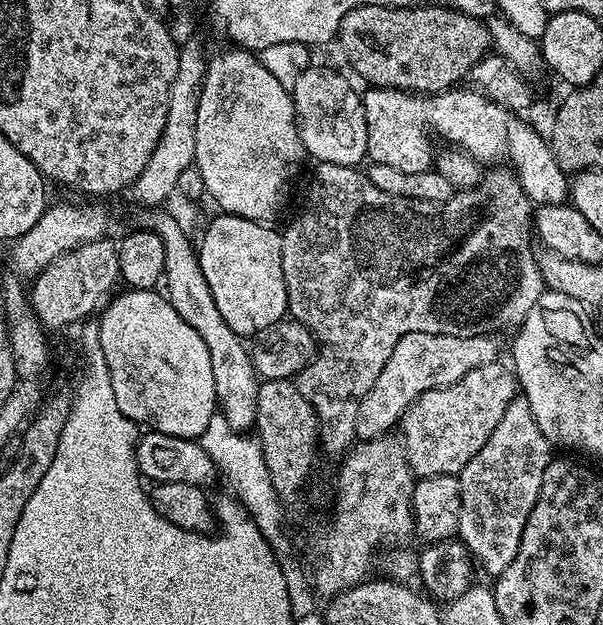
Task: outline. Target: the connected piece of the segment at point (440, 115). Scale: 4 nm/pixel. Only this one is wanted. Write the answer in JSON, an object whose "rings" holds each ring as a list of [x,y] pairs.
{"rings":[[[452,87],[446,93],[430,95],[368,88],[368,93],[362,94],[368,124],[367,157],[374,164],[397,167],[397,171],[425,171],[433,165],[433,148],[427,136],[436,133],[447,140],[444,142],[470,153],[480,163],[499,163],[502,157],[508,157],[527,198],[536,206],[564,204],[569,197],[569,177],[553,159],[548,138],[526,125],[518,112],[498,105],[474,88],[463,88]]]}

